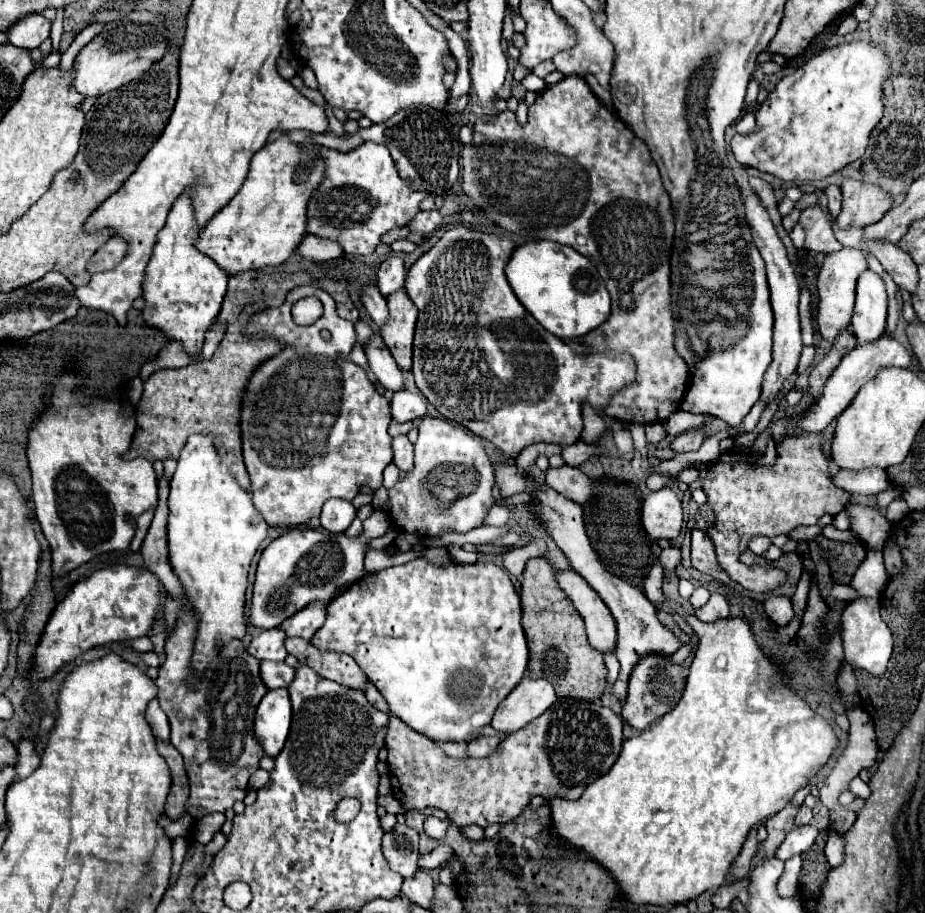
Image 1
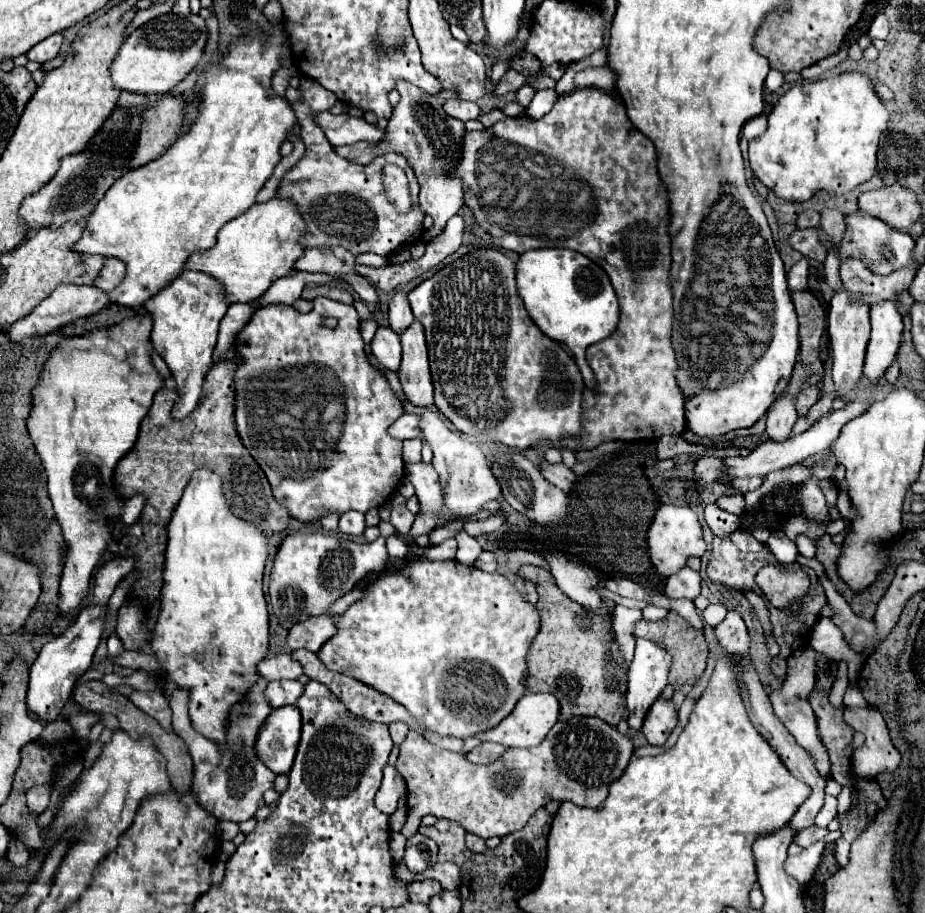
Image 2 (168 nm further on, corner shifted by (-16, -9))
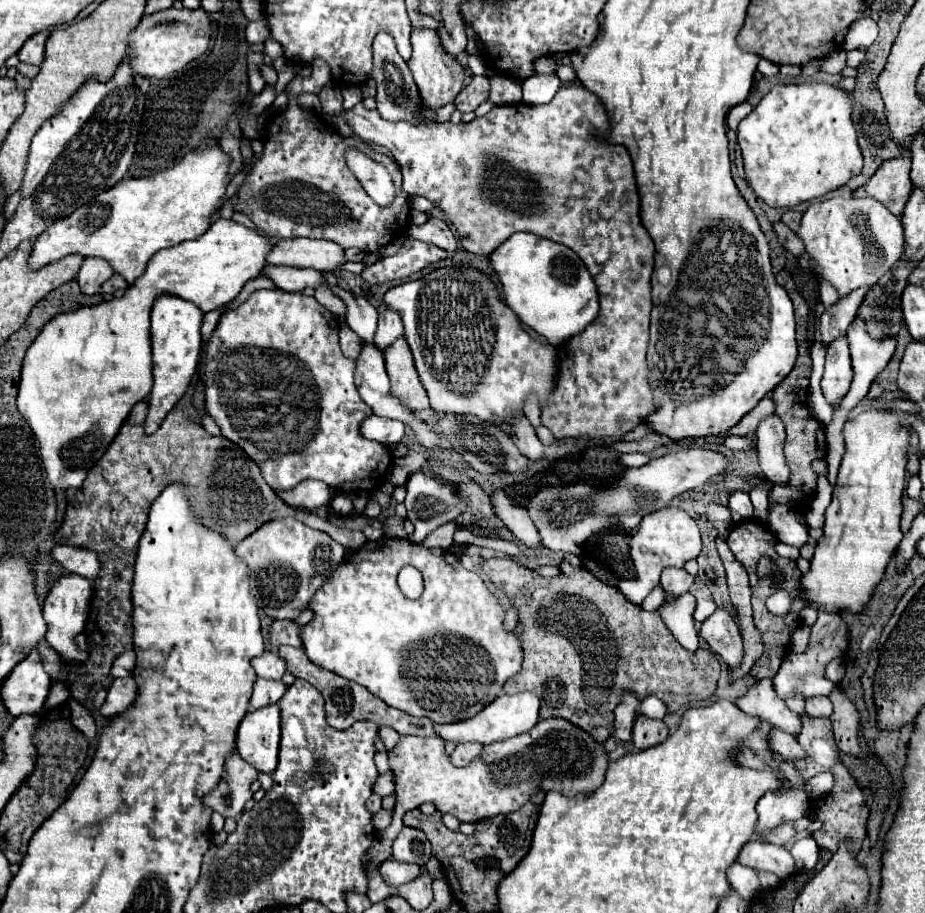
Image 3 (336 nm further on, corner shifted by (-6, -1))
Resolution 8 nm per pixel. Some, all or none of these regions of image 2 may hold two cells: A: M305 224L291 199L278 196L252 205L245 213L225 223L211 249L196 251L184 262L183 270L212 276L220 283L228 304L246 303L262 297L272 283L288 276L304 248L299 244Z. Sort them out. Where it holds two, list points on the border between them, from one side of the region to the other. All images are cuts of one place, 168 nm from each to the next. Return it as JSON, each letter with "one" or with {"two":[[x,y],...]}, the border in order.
{"A":"one"}

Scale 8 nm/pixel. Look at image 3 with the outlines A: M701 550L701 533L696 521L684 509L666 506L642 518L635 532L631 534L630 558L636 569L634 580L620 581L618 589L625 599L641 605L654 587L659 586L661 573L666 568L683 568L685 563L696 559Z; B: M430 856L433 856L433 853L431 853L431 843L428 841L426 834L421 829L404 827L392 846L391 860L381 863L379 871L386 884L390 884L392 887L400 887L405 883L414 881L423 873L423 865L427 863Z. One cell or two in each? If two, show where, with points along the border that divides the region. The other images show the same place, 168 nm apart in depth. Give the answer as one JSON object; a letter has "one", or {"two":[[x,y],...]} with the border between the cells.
{"A":"one","B":{"two":[[391,860],[416,862],[422,866]]}}

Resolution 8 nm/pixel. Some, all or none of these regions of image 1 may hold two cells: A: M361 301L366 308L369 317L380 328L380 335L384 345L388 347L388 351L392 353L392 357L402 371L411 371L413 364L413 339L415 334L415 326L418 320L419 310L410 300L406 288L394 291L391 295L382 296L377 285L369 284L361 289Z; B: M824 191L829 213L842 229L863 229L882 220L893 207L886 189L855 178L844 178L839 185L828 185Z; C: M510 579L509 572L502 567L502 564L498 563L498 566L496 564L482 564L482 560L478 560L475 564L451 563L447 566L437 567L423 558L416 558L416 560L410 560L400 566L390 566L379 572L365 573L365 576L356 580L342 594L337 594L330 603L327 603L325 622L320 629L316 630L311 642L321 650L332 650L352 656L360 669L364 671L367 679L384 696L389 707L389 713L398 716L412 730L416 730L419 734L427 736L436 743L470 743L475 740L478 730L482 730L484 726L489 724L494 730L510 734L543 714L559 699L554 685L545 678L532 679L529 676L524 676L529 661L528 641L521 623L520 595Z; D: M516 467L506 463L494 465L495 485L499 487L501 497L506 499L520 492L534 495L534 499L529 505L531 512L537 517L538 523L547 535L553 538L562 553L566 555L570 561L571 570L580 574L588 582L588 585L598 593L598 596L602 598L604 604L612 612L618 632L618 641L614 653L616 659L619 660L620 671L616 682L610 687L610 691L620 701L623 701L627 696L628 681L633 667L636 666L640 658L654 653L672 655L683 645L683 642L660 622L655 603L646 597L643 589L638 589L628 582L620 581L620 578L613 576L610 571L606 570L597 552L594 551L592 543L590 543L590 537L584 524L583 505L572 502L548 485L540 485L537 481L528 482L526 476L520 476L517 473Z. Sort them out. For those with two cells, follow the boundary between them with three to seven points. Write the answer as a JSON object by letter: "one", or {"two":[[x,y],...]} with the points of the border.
{"A":{"two":[[386,297],[388,317],[382,329]]},"B":{"two":[[839,185],[841,207],[835,218]]},"C":{"two":[[523,675],[495,708],[490,720],[491,724]]},"D":"one"}

